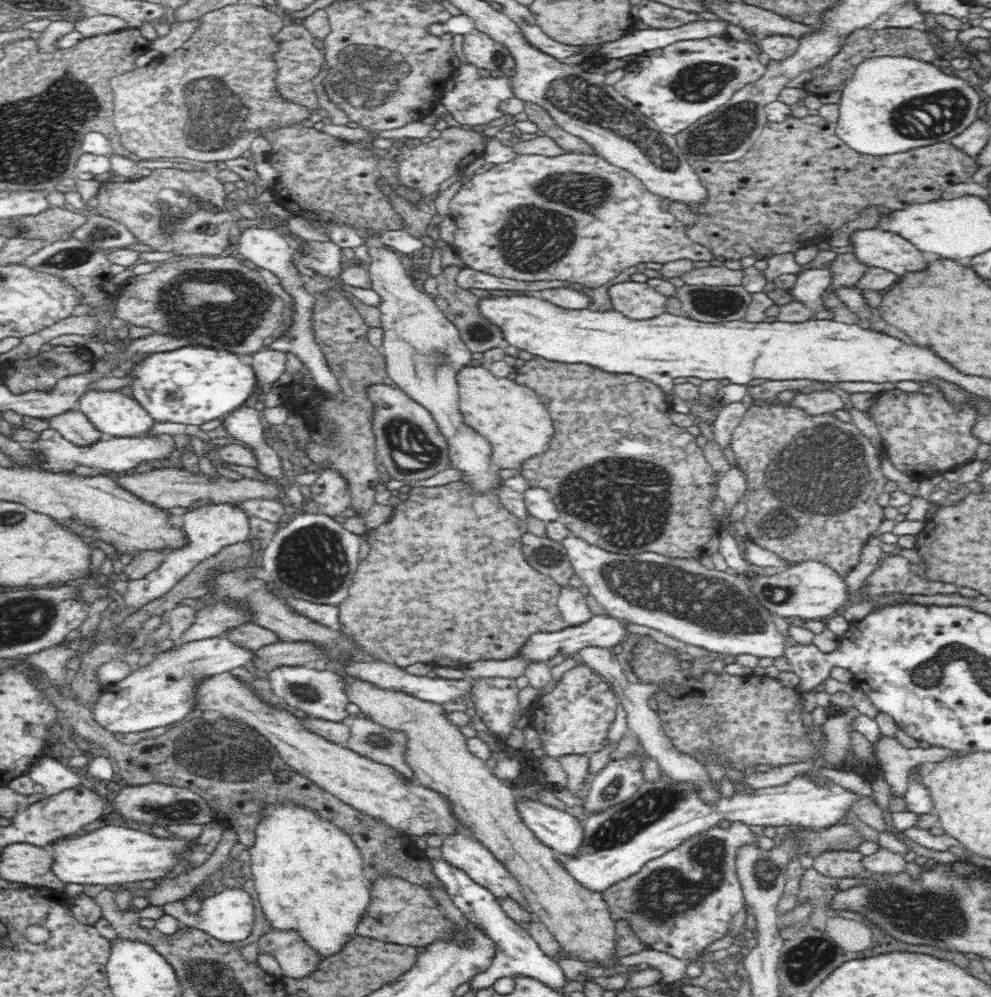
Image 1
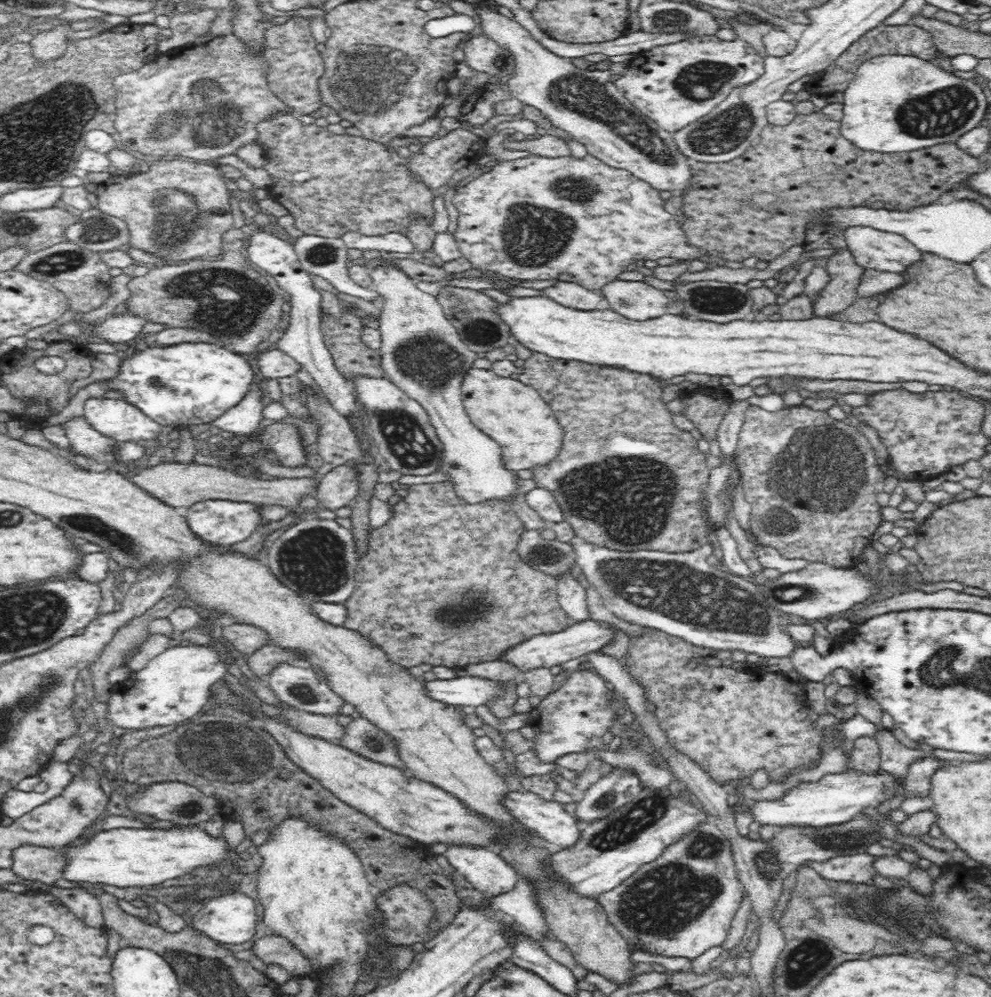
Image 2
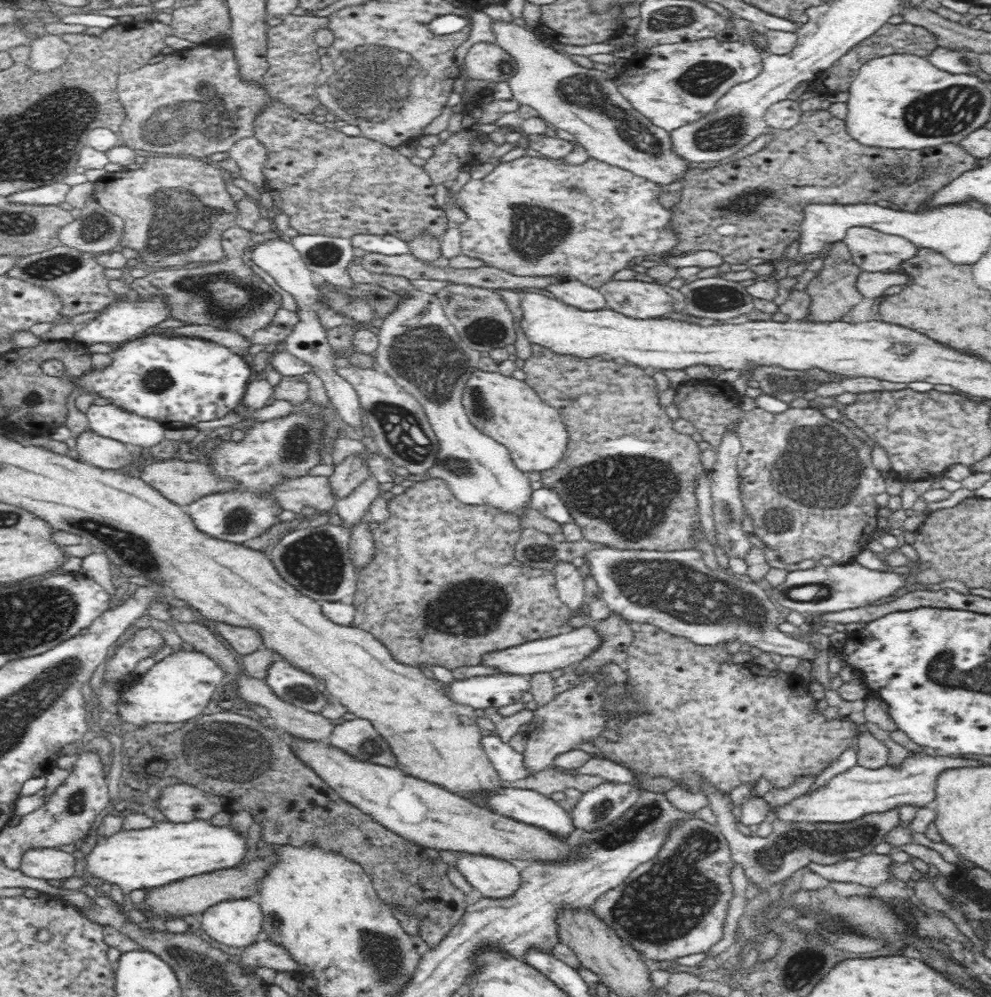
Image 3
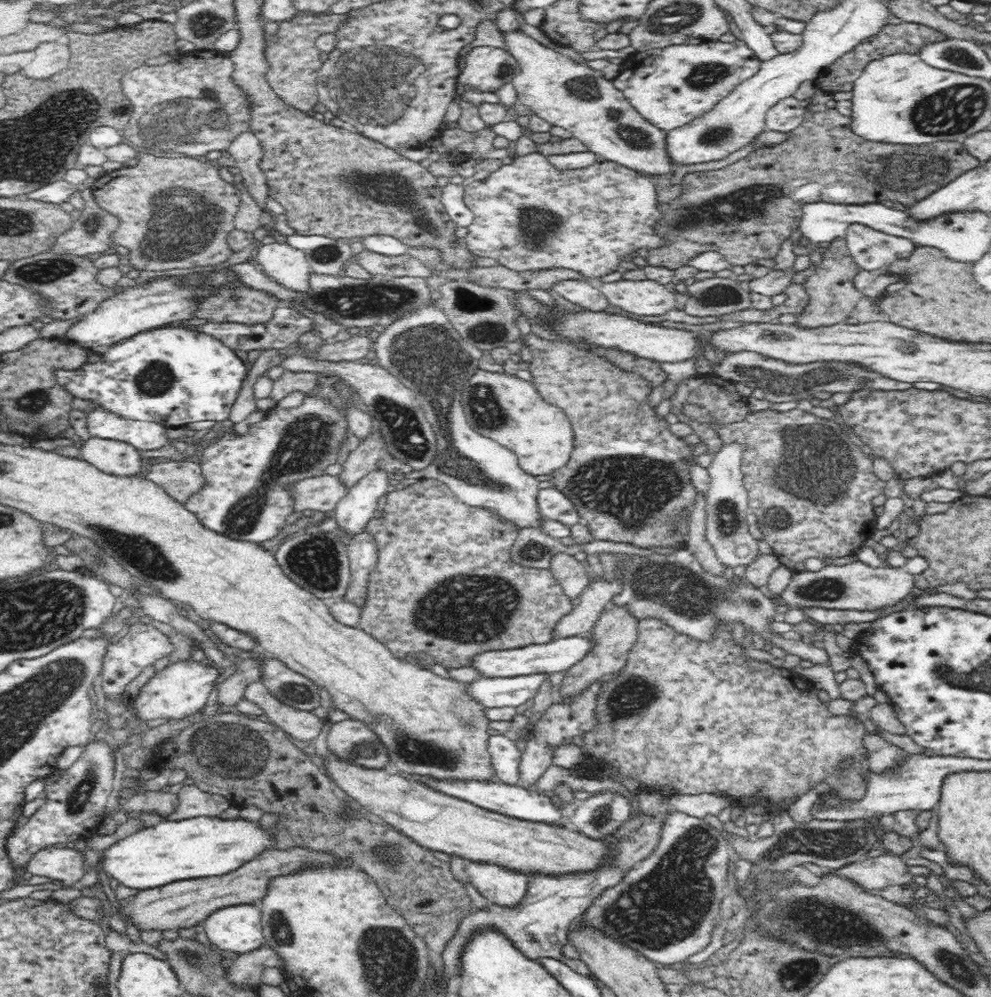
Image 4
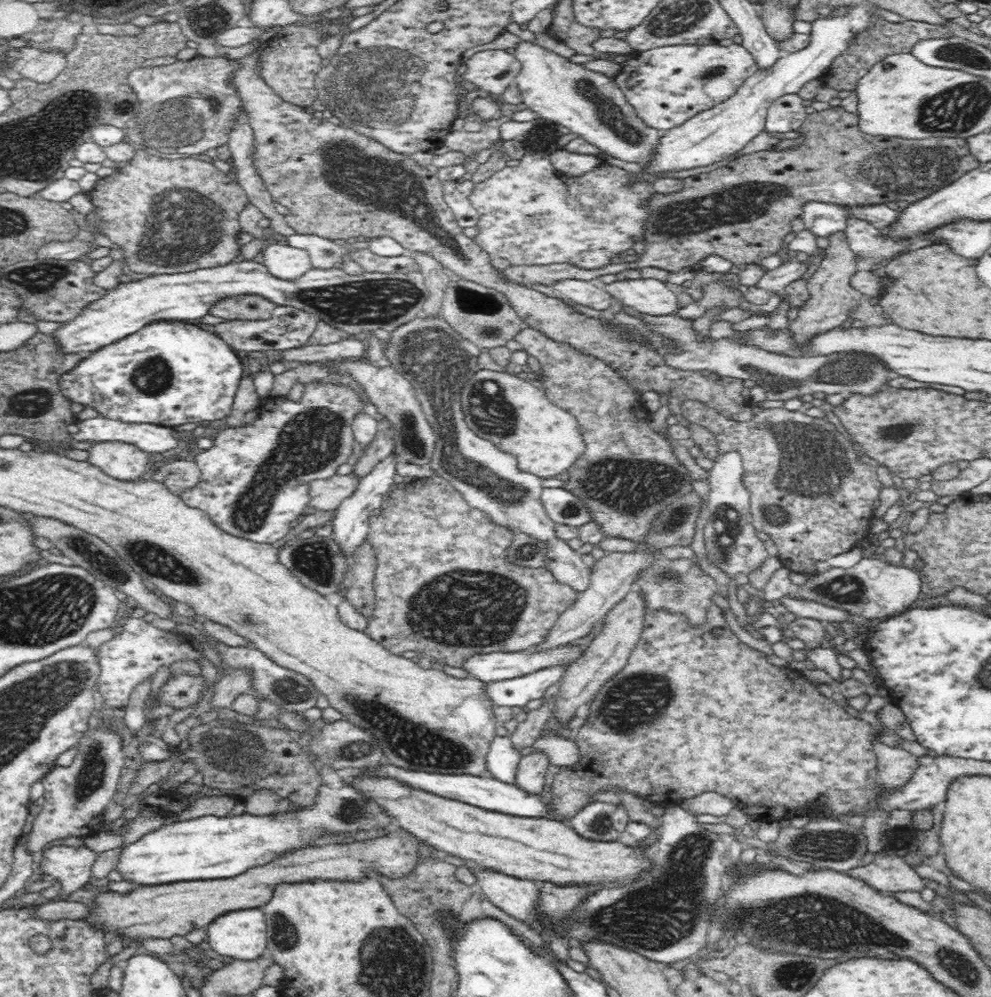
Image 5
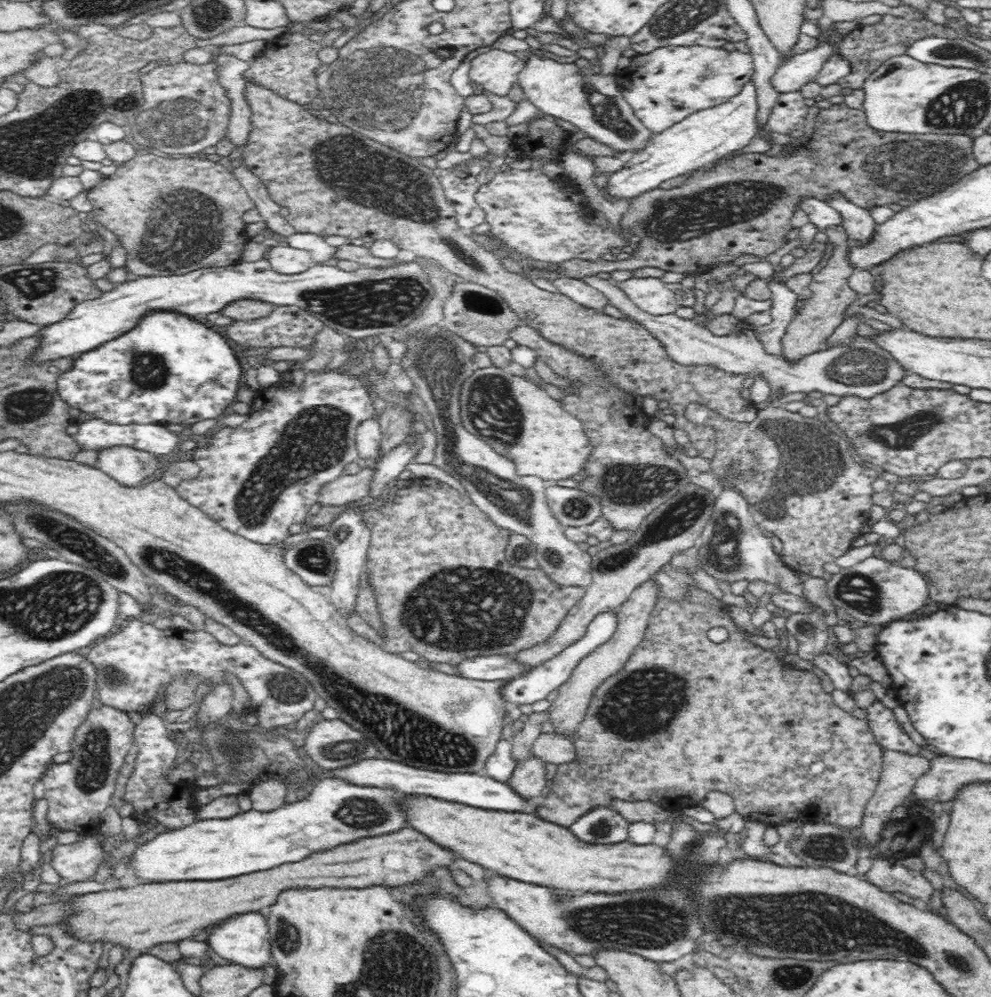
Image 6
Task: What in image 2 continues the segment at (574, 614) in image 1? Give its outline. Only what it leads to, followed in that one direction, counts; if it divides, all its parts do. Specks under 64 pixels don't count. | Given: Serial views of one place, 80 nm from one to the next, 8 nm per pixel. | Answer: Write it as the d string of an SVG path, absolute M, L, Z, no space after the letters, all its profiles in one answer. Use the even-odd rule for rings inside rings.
M566 572L557 578L557 599L565 615L576 622L590 619L590 612L586 607L585 588Z

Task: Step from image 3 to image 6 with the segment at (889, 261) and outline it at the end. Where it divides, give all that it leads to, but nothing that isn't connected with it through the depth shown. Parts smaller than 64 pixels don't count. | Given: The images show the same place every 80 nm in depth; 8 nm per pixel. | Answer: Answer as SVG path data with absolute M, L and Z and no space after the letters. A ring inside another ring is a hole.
M834 195L826 200L826 203L833 205L841 214L842 225L845 228L849 246L868 242L872 238L876 222L869 209L852 204L842 195Z

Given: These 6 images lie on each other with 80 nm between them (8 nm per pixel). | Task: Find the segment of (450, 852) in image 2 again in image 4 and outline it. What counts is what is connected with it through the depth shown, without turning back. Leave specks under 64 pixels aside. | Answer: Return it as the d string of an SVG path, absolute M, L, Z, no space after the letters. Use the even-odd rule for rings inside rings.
M468 862L464 868L470 882L489 903L511 906L518 904L526 892L525 874L488 862Z

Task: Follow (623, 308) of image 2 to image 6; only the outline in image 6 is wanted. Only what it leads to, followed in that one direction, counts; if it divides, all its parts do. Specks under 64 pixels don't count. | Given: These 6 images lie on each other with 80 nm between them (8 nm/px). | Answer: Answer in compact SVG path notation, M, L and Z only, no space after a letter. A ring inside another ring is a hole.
M631 277L618 285L632 302L651 315L672 314L680 307L677 294L659 278Z

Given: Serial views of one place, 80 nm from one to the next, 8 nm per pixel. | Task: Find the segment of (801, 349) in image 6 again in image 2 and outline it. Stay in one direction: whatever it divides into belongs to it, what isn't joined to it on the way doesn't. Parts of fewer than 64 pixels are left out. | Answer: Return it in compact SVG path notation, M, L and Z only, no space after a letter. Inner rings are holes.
M847 247L837 249L836 253L827 258L824 267L830 273L830 280L822 289L822 292L818 292L818 298L813 301L814 316L821 318L831 317L843 312L858 300L857 286L860 284L865 271L865 268L856 262L854 255Z

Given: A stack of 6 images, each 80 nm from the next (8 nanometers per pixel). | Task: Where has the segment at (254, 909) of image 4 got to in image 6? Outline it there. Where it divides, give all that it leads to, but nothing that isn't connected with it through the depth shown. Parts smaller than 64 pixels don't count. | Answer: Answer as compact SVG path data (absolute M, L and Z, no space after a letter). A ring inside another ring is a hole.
M239 913L221 923L209 934L209 946L223 959L250 969L270 968L274 964L271 956L269 928L262 914Z

